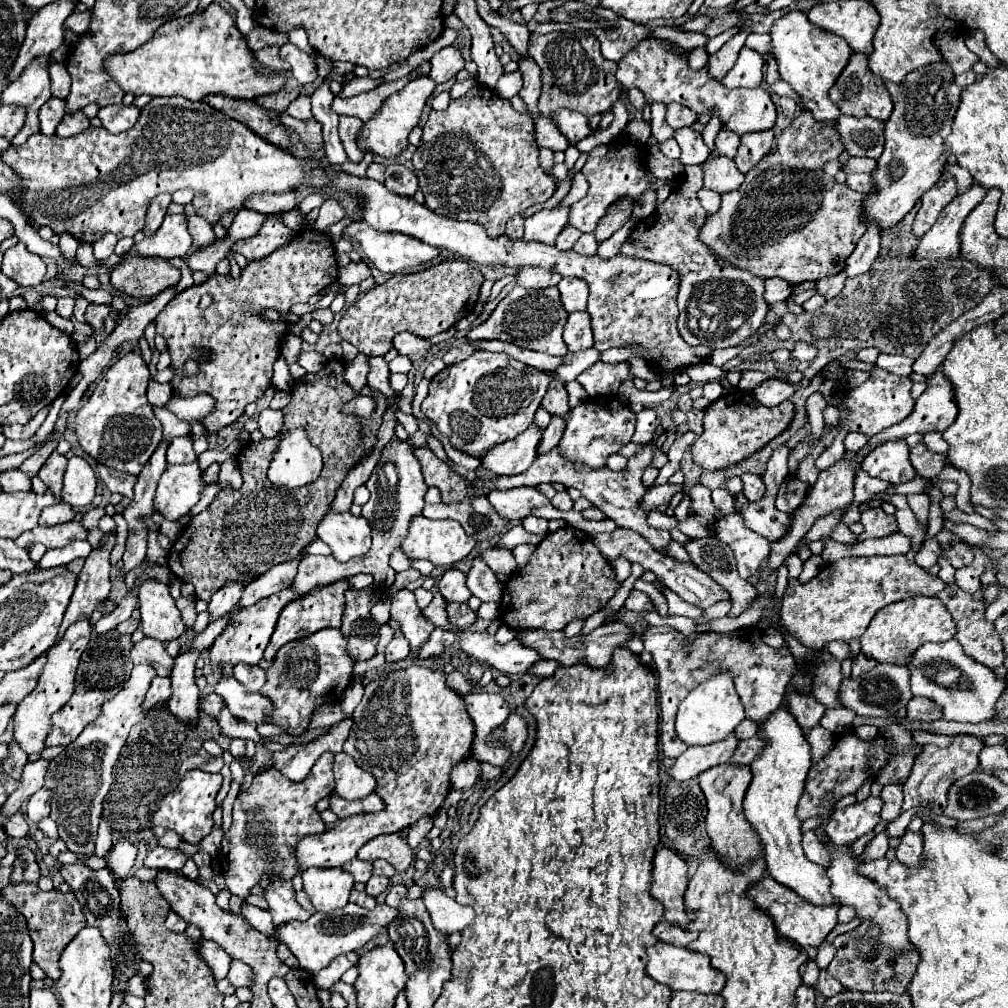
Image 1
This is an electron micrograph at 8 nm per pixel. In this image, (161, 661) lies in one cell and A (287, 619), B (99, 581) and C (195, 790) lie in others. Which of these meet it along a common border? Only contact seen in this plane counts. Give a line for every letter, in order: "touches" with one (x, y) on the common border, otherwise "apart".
A: apart
B: apart
C: apart

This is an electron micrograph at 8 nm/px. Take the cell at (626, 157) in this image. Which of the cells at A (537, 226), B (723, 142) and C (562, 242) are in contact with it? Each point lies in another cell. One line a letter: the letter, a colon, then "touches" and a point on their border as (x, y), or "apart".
A: touches (568, 215)
B: apart
C: touches (576, 228)

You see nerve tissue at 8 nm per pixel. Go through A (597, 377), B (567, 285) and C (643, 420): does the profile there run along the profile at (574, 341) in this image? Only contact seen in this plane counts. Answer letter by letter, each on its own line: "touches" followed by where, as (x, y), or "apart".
A: apart
B: touches (577, 311)
C: apart

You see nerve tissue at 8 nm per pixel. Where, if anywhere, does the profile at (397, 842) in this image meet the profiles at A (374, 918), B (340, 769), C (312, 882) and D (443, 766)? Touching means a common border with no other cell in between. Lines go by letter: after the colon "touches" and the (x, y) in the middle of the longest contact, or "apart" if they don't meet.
A: apart
B: apart
C: apart
D: touches (373, 838)

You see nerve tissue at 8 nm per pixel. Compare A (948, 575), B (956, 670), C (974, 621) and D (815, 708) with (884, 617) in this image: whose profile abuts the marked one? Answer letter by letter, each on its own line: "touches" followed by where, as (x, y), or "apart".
A: apart
B: touches (926, 642)
C: touches (949, 614)
D: apart

